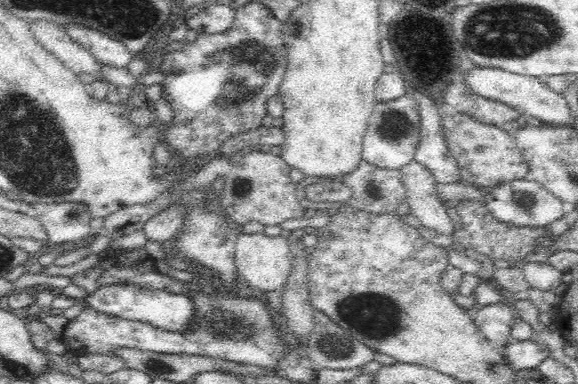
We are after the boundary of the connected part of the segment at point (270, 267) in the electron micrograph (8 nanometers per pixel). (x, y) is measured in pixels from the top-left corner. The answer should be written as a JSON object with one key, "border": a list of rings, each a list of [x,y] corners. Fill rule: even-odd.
{"border":[[[239,233],[235,244],[235,262],[239,276],[247,281],[249,288],[259,296],[269,291],[282,291],[289,278],[291,269],[291,252],[286,234],[277,237],[268,237],[265,233]]]}

